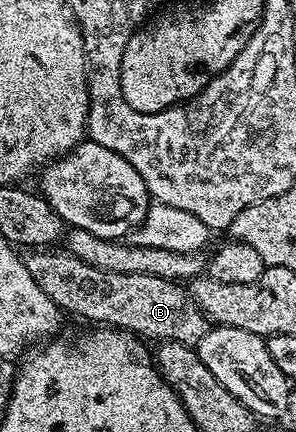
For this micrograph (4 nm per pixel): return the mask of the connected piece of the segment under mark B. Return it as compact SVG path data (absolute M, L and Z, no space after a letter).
M36 248L31 251L32 255L24 258L26 268L30 276L54 300L54 304L60 306L61 311L72 314L78 314L82 318L90 318L96 322L94 324L103 324L108 328L119 328L124 332L131 332L137 336L143 336L145 339L156 338L160 342L181 342L183 346L193 348L199 347L202 336L206 336L210 329L210 319L200 305L192 299L191 293L184 290L183 285L175 281L150 276L149 274L123 274L122 272L110 272L102 268L94 268L82 260L78 260L70 252L56 250L58 248Z

